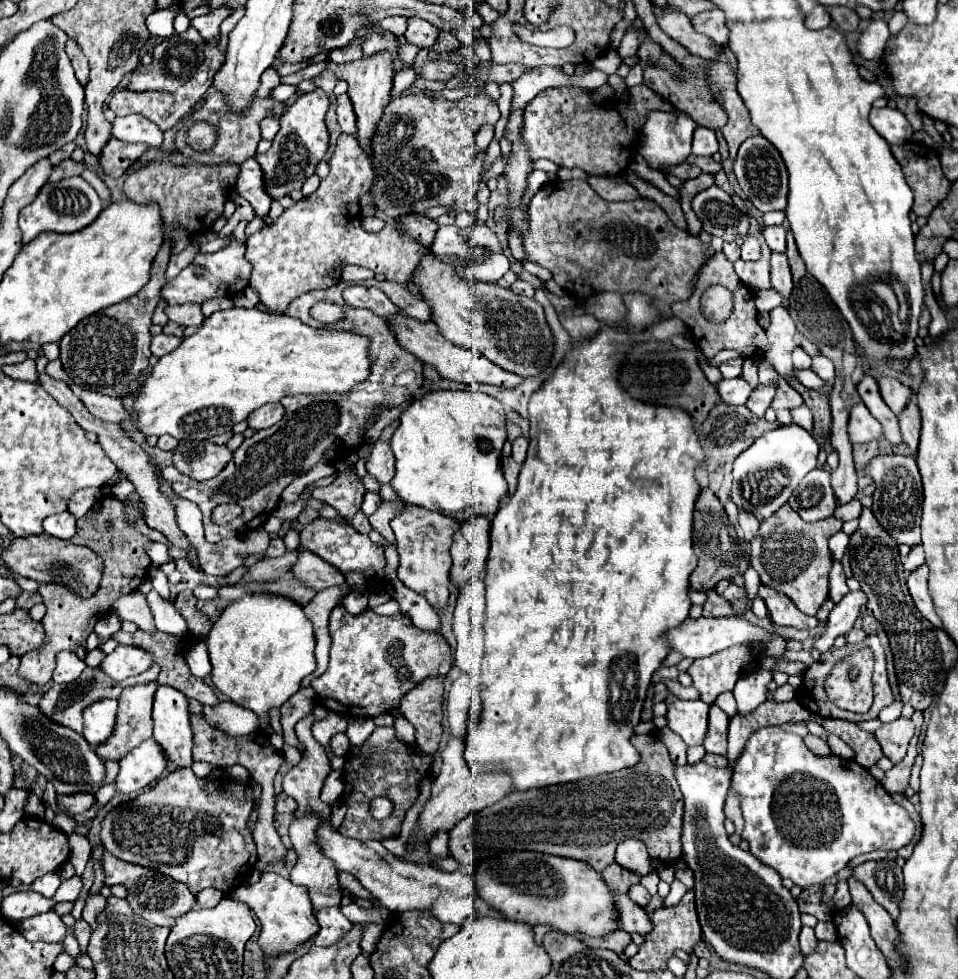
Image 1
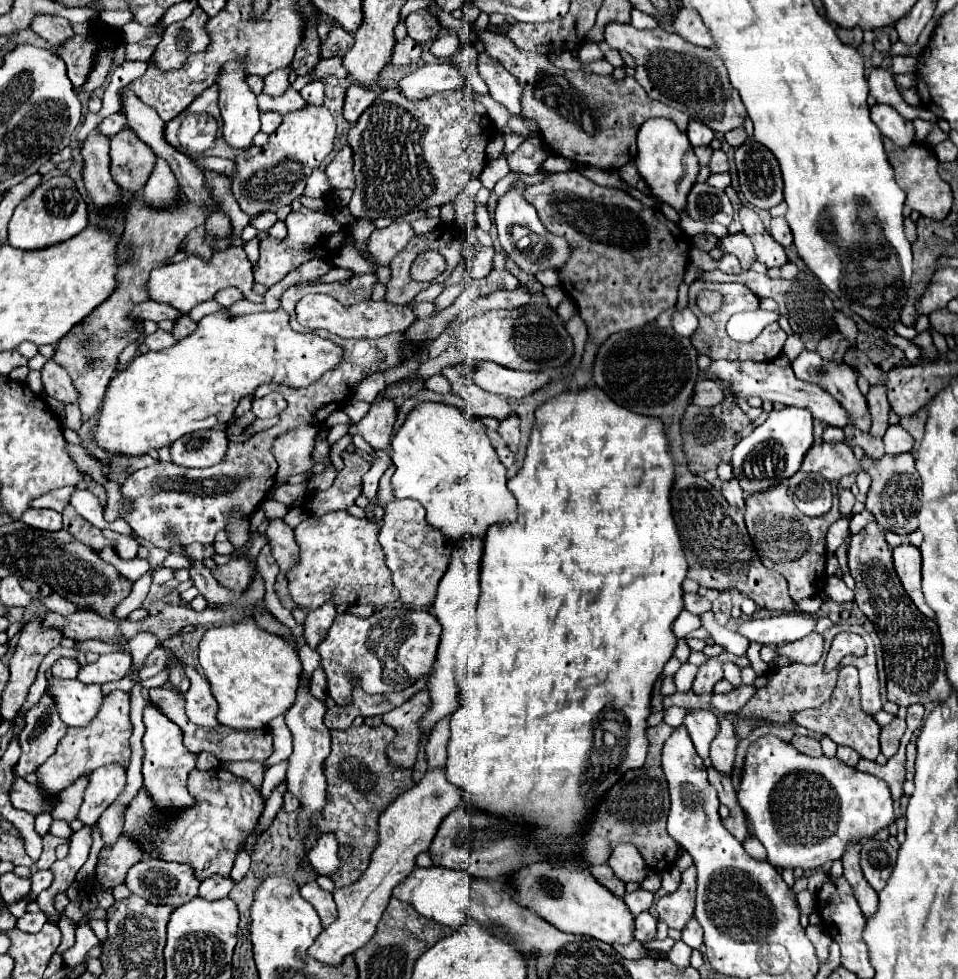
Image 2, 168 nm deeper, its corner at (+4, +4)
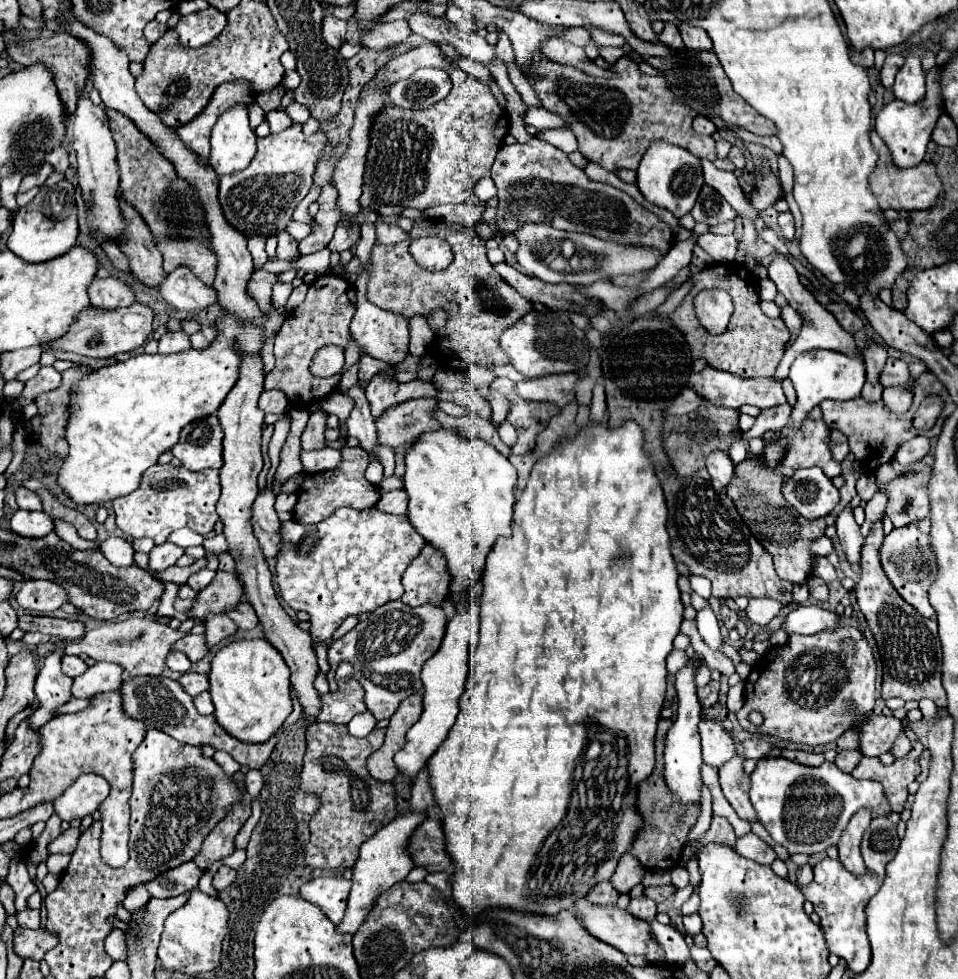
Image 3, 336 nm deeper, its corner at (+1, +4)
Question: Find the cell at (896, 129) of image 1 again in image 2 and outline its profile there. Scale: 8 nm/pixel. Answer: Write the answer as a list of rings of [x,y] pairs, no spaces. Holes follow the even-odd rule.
[[[874,105],[870,109],[872,121],[878,125],[880,133],[894,141],[898,147],[908,147],[914,143],[914,125],[912,121],[906,121],[894,107],[890,105]]]

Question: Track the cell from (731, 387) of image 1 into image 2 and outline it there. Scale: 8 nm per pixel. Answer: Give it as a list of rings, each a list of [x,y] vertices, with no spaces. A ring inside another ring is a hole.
[[[698,377],[698,387],[694,389],[694,405],[698,407],[714,407],[726,399],[726,391],[712,379]]]

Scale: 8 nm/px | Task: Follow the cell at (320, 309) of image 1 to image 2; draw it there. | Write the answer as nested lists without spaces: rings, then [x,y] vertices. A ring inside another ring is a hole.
[[[306,295],[296,305],[298,323],[308,329],[326,329],[340,337],[382,337],[394,331],[406,331],[414,321],[416,315],[408,305],[394,305],[394,303],[378,303],[378,301],[362,301],[358,305],[342,305],[330,295]]]

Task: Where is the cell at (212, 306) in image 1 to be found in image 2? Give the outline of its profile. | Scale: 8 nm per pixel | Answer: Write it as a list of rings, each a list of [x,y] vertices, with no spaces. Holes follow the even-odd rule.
[[[228,287],[228,289],[222,289],[222,291],[218,291],[216,293],[216,301],[220,303],[220,305],[224,305],[224,307],[230,307],[234,301],[238,301],[238,299],[242,299],[244,295],[238,291],[238,289],[234,289],[234,287]]]

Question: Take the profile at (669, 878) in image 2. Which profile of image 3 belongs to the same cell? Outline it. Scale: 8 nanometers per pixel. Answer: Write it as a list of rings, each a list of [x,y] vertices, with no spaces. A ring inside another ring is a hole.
[[[645,887],[643,893],[649,895],[655,903],[663,903],[667,897],[675,893],[675,887]]]

